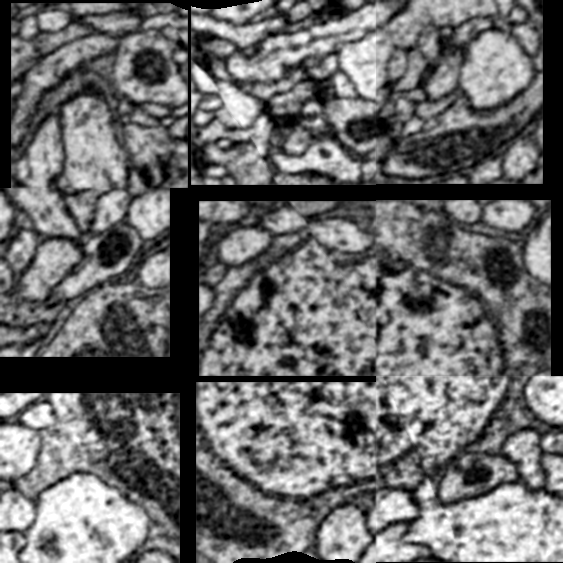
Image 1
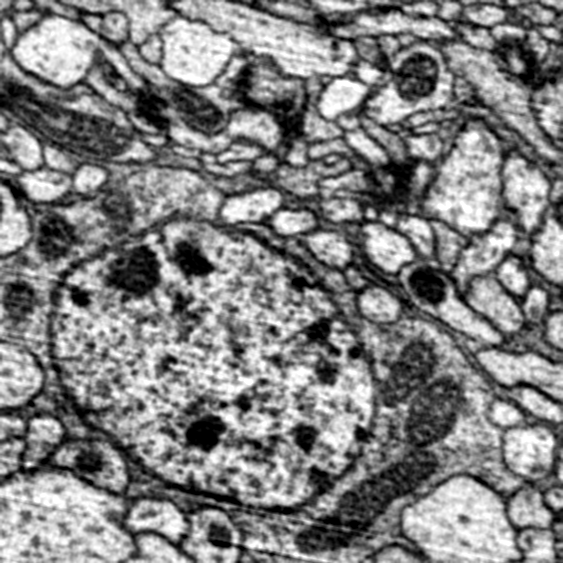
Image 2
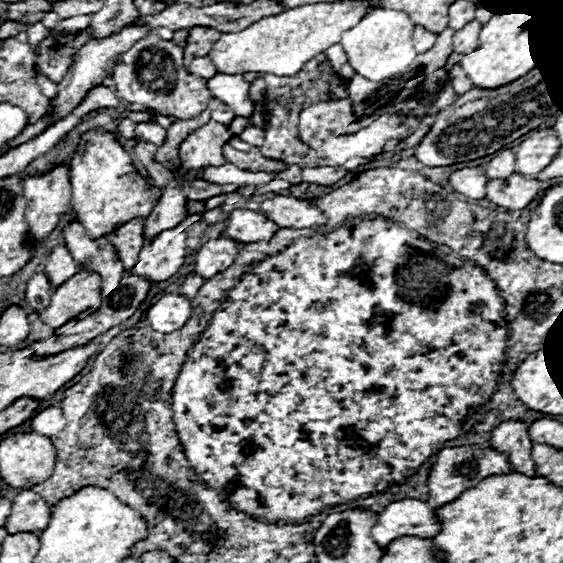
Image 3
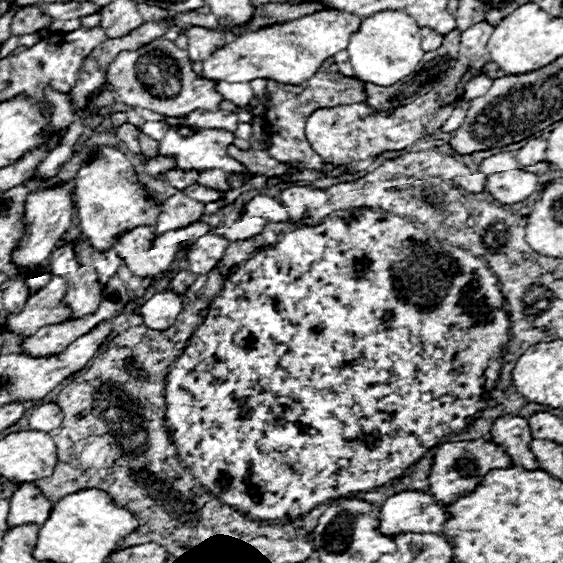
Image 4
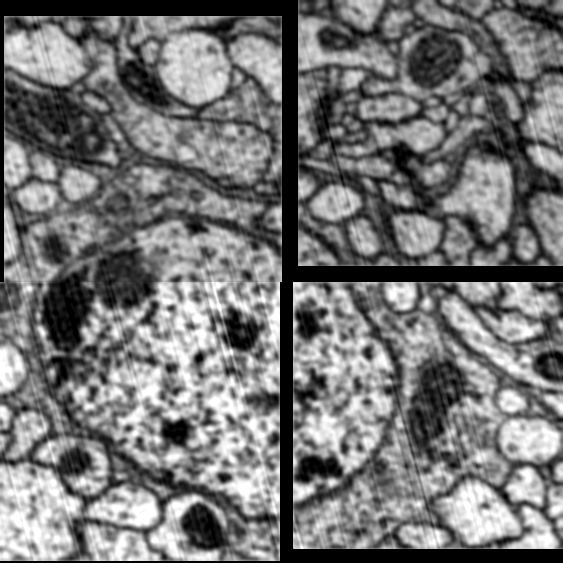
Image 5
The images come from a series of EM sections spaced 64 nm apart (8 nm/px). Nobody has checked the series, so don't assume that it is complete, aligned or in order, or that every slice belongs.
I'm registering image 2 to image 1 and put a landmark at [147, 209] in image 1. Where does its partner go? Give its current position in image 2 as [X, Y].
[389, 243]

